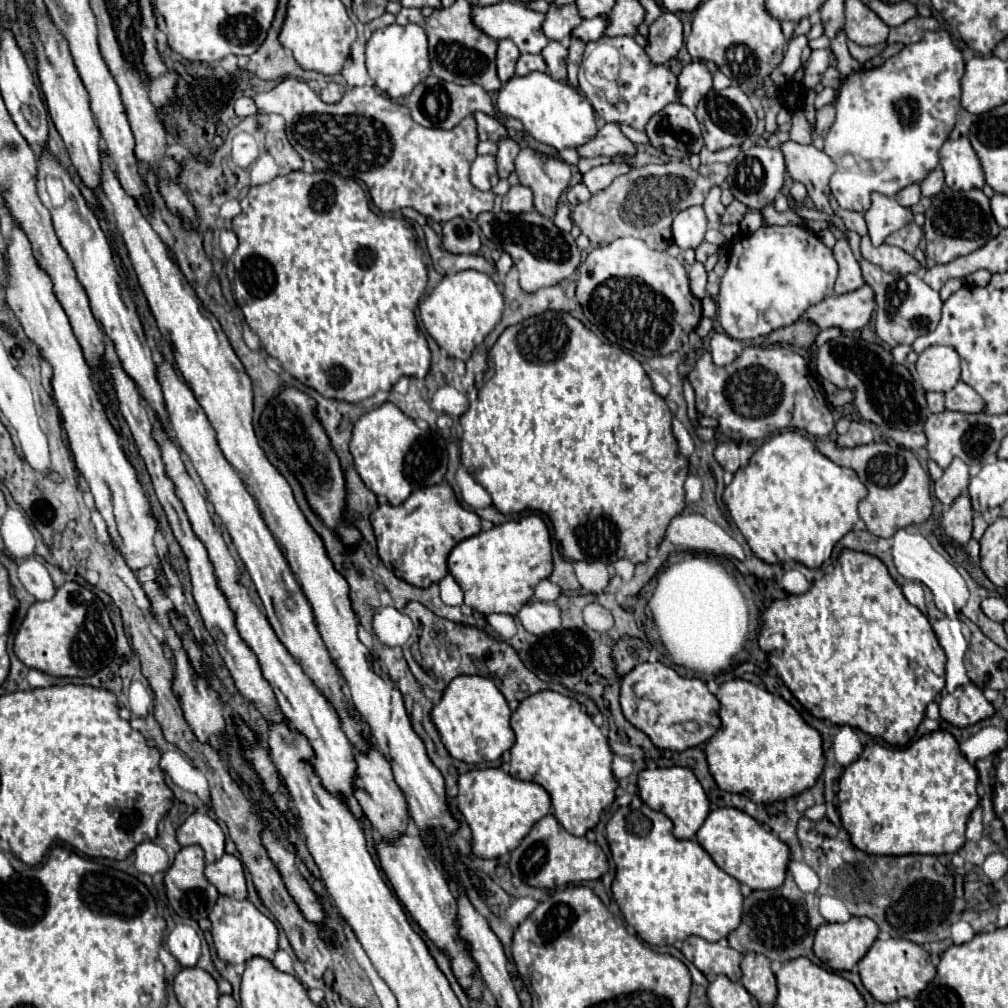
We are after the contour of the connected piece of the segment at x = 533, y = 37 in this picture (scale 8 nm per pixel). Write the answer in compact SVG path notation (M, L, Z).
M500 1L492 7L472 7L474 23L492 39L510 39L520 53L540 53L548 45L542 31L544 13L516 1Z

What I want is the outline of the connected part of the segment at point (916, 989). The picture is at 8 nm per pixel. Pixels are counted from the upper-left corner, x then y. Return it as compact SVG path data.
M876 939L874 945L870 947L870 951L860 959L858 969L860 969L864 987L880 1003L894 1003L902 997L916 999L920 995L920 991L936 975L936 967L930 959L930 953L908 939L886 939L886 941Z

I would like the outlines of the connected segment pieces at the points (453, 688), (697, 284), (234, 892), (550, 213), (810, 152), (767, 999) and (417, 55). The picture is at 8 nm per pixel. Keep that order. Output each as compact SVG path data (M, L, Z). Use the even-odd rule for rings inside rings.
M460 675L448 683L438 705L432 709L432 721L442 735L442 743L448 753L464 763L482 763L496 761L508 751L516 737L510 727L510 707L498 687L478 675Z
M696 261L696 263L690 267L688 277L690 277L690 289L692 289L692 293L694 293L698 299L702 299L702 297L706 295L706 269L704 269L704 265L700 265L700 263Z
M226 853L222 859L214 861L212 865L206 865L204 875L212 885L216 885L220 895L230 895L238 901L246 899L244 867L240 859L236 859L234 855Z
M522 147L514 159L514 167L520 183L534 191L536 211L552 219L556 213L556 203L572 179L570 165L554 155L540 153L532 147Z
M796 141L782 143L780 151L784 153L786 171L794 181L804 183L818 211L834 215L828 203L828 181L836 171L836 163L832 163L832 159L824 151L818 151L814 145L800 145Z
M746 953L742 957L742 985L760 1005L772 1005L776 1001L776 977L770 969L772 961L760 953Z
M412 23L406 27L388 25L384 29L376 29L366 43L366 69L376 87L388 93L392 99L410 95L412 89L430 75L428 41L424 29Z

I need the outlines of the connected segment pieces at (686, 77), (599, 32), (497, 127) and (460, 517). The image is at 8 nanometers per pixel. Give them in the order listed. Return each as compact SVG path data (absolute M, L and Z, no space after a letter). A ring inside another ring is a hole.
M692 61L678 73L678 99L688 109L696 109L698 101L712 89L712 75L704 61Z
M600 15L596 19L584 19L580 23L580 27L576 27L576 31L572 31L572 35L576 35L578 39L582 39L586 43L588 41L596 41L596 39L600 39L600 37L606 35L608 23L610 23L608 15Z
M476 113L474 119L478 119L478 137L480 137L480 141L486 141L486 139L496 141L496 139L500 139L500 135L508 135L506 127L498 119L492 119L484 113Z
M444 481L414 491L402 505L380 505L372 513L372 527L378 539L378 555L388 569L414 587L430 587L448 575L446 559L454 545L480 533L480 517L466 509L452 487Z

